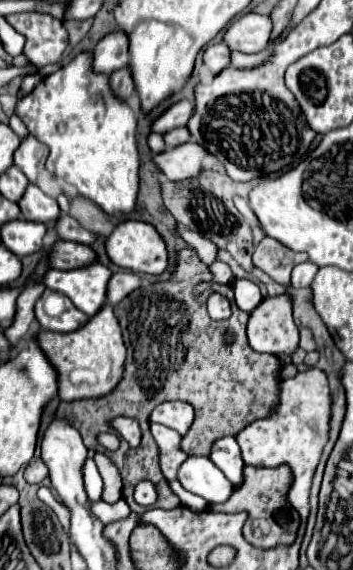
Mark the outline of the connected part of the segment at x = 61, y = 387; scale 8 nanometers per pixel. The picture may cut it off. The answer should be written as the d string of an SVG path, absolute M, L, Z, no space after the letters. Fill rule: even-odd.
M112 305L100 307L96 315L92 315L80 329L72 333L54 333L54 331L38 331L36 341L42 349L42 353L48 357L52 367L58 371L58 397L62 401L74 401L84 397L98 397L106 395L118 385L118 379L122 377L122 367L126 359L126 347L122 341L122 331L118 327L118 321L114 319ZM84 371L90 375L88 381L82 381L78 385L68 381L68 373Z

